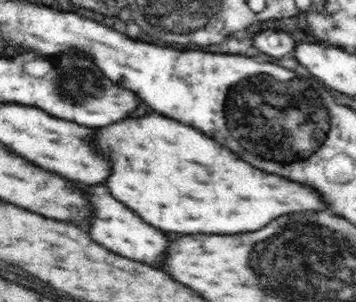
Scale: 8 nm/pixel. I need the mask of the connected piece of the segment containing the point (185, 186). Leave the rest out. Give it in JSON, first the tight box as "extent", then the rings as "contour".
{"extent":[97,116,327,234],"contour":[[[141,116],[141,118],[129,118],[125,122],[105,126],[97,130],[97,150],[107,154],[113,160],[113,172],[111,178],[107,178],[107,186],[111,194],[123,202],[127,208],[131,208],[135,214],[139,214],[147,224],[161,228],[165,232],[177,232],[177,234],[241,234],[251,232],[267,226],[271,220],[285,216],[285,214],[297,214],[297,212],[323,212],[327,204],[315,194],[315,190],[285,180],[275,174],[267,174],[263,170],[257,170],[237,158],[233,152],[223,148],[221,144],[213,142],[203,132],[183,126],[181,122],[175,122],[165,116]]]}

